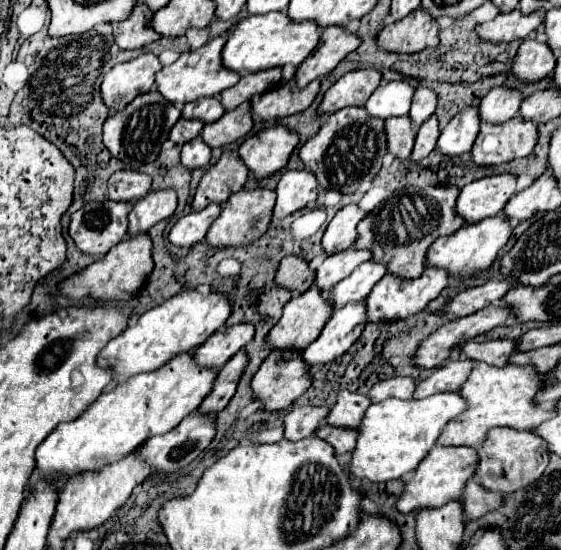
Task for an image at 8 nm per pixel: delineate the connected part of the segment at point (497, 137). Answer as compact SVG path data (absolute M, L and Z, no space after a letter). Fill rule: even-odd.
M519 118L503 124L481 124L481 132L473 144L471 160L477 166L495 166L527 156L537 144L537 126Z

